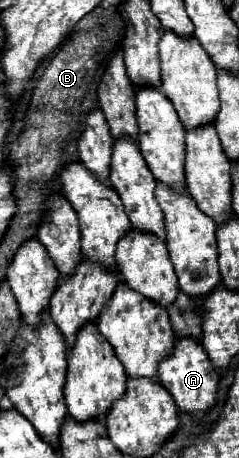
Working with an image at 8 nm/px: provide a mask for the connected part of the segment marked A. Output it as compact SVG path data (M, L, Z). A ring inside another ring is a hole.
M177 337L173 351L159 363L159 381L171 393L181 411L203 415L215 403L219 373L209 363L209 357L199 341L191 337Z

